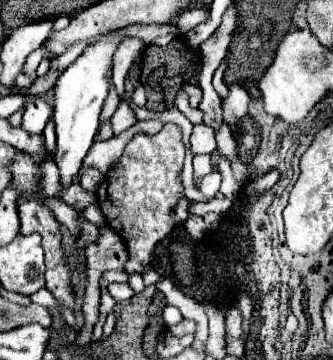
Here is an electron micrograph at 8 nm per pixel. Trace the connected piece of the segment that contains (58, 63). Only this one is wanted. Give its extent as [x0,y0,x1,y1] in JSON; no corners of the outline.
[49,40,86,71]

